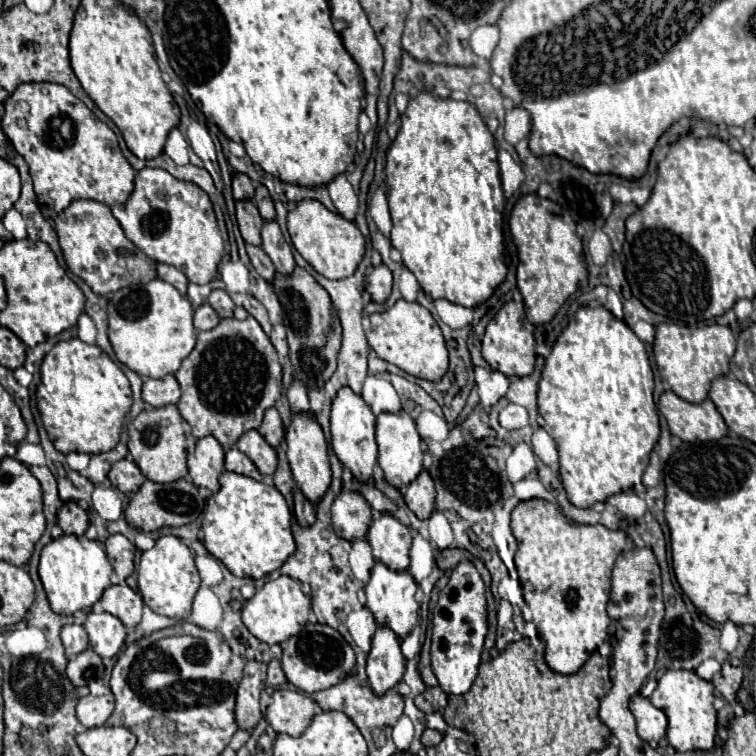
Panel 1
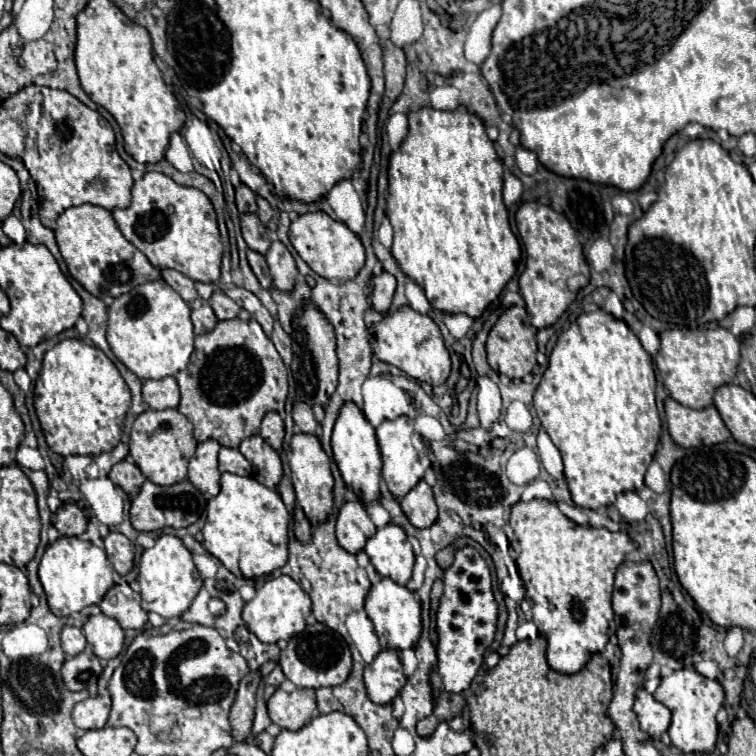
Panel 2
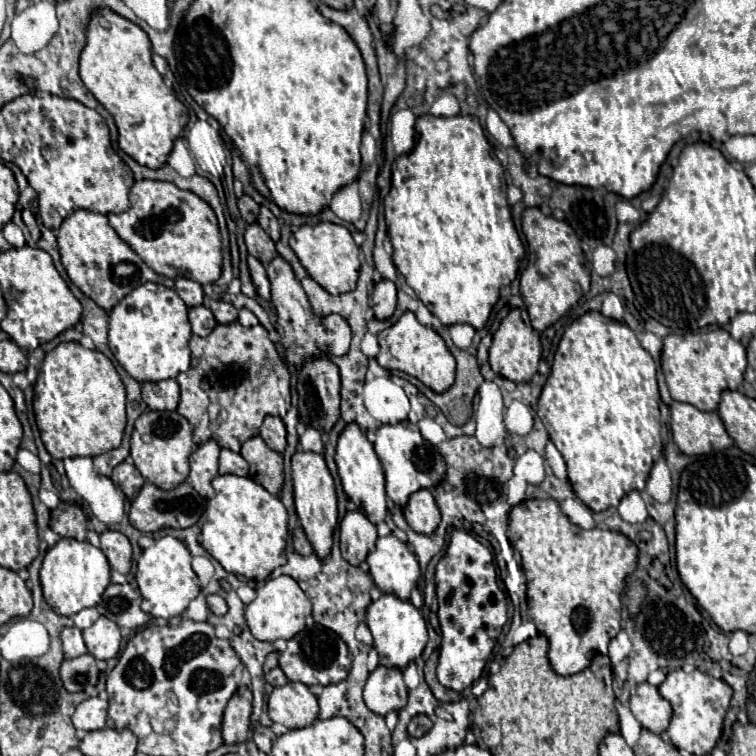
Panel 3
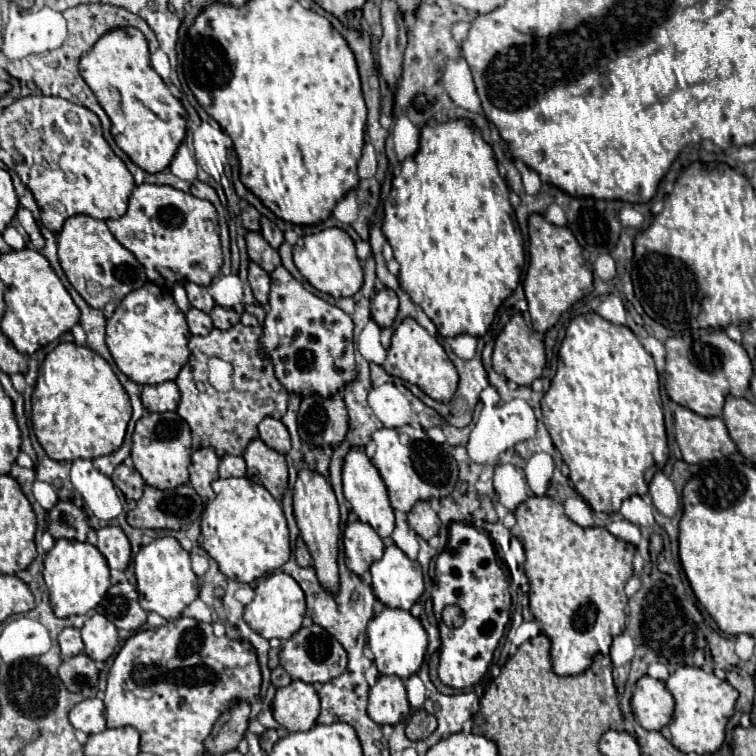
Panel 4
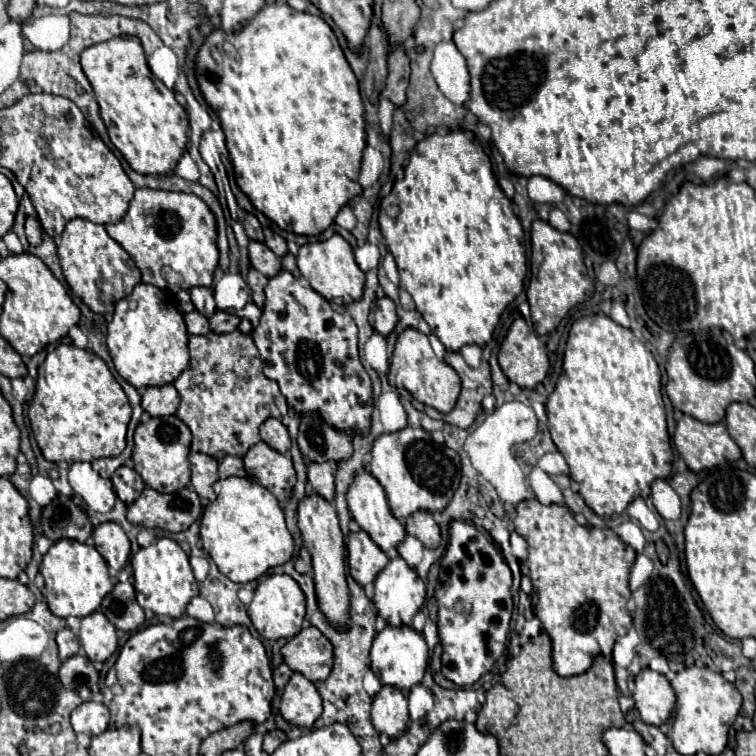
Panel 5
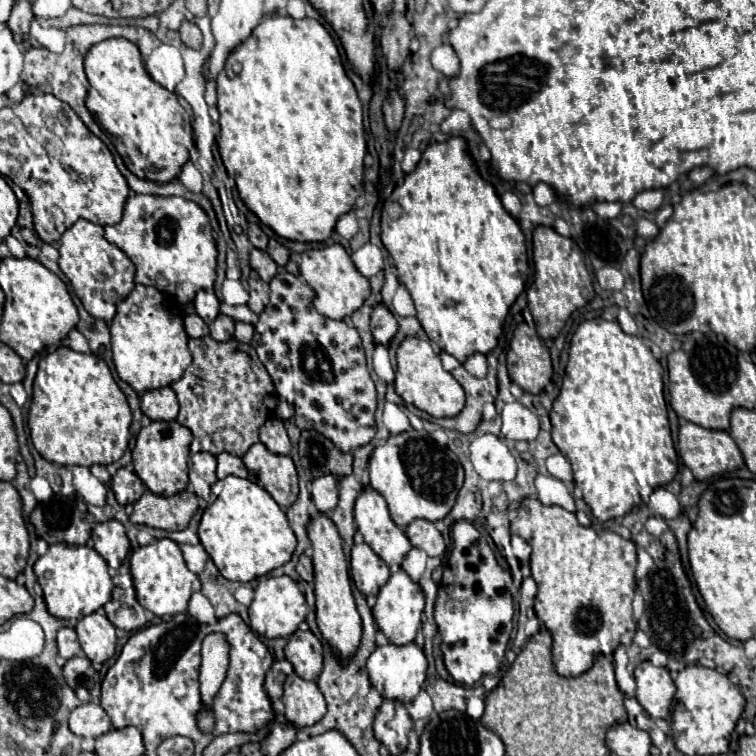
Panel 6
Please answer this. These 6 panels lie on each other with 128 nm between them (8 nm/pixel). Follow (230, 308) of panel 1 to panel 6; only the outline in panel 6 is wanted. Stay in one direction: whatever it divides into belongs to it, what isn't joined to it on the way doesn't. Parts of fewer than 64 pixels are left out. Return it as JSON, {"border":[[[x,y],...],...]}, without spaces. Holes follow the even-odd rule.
{"border":[[[220,314],[212,324],[210,324],[210,336],[218,342],[228,342],[234,336],[234,320],[230,316]]]}

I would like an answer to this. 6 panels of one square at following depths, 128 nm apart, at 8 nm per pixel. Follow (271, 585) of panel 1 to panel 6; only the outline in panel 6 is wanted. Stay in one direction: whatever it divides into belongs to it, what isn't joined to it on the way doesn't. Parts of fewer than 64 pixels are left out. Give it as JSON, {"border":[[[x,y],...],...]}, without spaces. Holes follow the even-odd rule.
{"border":[[[262,576],[254,590],[254,600],[248,612],[250,612],[250,628],[256,634],[266,638],[288,638],[306,618],[308,606],[304,594],[290,576]]]}

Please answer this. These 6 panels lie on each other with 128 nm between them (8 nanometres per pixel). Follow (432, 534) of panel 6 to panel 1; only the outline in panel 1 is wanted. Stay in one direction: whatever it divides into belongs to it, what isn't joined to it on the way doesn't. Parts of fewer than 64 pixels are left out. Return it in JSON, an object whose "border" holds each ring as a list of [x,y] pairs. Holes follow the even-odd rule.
{"border":[[[426,470],[404,488],[404,502],[420,520],[428,520],[434,512],[434,482]]]}

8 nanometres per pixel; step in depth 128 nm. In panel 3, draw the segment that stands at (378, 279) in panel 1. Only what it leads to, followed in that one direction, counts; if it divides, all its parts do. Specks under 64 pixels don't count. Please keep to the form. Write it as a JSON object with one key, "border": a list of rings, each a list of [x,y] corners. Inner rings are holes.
{"border":[[[380,280],[372,292],[372,310],[378,320],[388,320],[396,308],[396,286],[390,280]]]}

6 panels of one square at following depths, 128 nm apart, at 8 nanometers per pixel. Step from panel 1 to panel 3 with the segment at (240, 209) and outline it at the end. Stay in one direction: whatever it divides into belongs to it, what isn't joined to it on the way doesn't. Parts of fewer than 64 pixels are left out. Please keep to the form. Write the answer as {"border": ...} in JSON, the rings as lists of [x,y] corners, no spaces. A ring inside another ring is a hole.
{"border":[[[250,224],[250,226],[248,226],[248,230],[246,230],[246,234],[244,234],[244,240],[246,240],[248,252],[250,252],[254,258],[258,258],[264,266],[268,266],[268,264],[278,256],[274,242],[270,240],[270,236],[268,236],[258,224]]]}

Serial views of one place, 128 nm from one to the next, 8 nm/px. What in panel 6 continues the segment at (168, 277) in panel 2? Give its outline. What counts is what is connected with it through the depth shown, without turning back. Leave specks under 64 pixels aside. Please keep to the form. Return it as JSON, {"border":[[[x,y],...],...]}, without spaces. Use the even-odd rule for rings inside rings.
{"border":[[[200,290],[194,298],[194,308],[196,308],[196,314],[206,324],[212,324],[216,320],[216,316],[220,314],[220,300],[216,298],[214,290]]]}

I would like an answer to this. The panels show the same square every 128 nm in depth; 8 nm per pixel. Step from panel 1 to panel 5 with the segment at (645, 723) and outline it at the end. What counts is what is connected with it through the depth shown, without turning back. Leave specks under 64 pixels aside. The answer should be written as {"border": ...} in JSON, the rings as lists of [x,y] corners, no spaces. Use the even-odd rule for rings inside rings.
{"border":[[[644,668],[636,676],[636,710],[646,724],[660,726],[674,710],[676,694],[664,674]]]}

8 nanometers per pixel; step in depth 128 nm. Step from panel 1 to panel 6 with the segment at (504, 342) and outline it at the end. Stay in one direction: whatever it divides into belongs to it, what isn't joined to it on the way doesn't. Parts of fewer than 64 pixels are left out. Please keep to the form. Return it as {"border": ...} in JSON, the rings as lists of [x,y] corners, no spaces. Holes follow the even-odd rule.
{"border":[[[526,322],[518,324],[514,330],[506,366],[510,380],[530,394],[540,394],[554,374],[548,348]]]}

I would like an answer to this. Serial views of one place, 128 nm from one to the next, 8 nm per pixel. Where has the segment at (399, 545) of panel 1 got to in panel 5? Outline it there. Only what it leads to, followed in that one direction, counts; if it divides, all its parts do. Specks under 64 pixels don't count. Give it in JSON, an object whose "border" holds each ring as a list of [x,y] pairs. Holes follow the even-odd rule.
{"border":[[[400,556],[378,574],[374,590],[374,606],[390,626],[410,626],[426,600],[424,582]]]}

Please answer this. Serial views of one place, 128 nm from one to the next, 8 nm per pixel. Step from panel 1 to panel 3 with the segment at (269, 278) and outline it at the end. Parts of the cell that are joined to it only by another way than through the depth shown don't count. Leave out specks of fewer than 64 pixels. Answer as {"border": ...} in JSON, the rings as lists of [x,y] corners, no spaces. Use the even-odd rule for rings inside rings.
{"border":[[[248,256],[248,266],[250,266],[250,276],[252,276],[252,282],[256,286],[258,296],[264,300],[270,300],[270,280],[266,276],[264,266],[254,256]]]}

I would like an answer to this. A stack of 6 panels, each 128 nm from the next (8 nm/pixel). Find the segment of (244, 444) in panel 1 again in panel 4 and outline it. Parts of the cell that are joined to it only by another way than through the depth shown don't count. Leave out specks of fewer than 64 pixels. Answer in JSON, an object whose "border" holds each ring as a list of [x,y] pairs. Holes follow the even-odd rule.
{"border":[[[260,438],[252,440],[244,450],[244,460],[248,464],[248,478],[264,486],[276,500],[282,500],[288,488],[288,466],[286,458],[268,448]]]}

